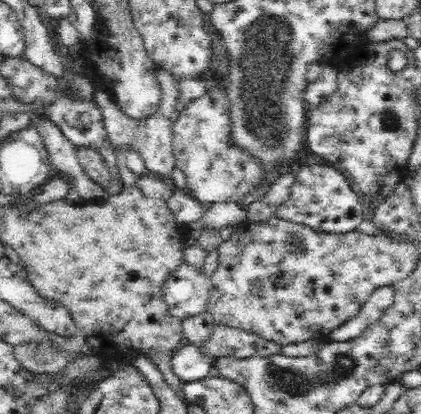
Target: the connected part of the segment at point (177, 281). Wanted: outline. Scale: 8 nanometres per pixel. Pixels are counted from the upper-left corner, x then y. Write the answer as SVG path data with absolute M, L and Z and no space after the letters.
M180 266L162 284L163 301L169 313L184 319L207 311L211 278L202 270Z

